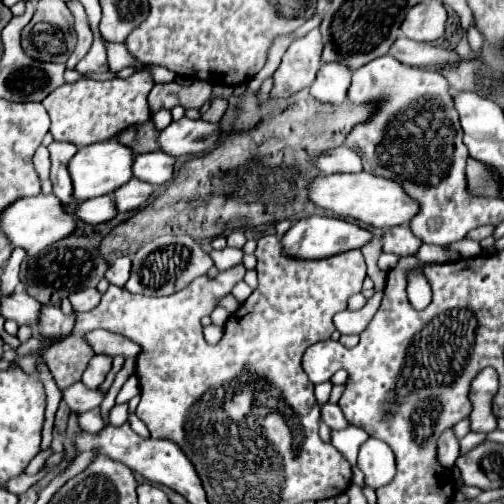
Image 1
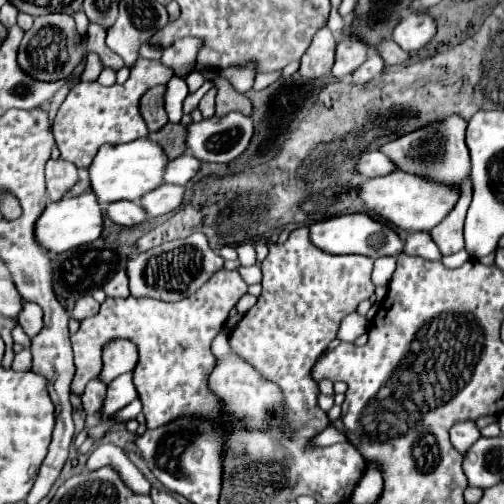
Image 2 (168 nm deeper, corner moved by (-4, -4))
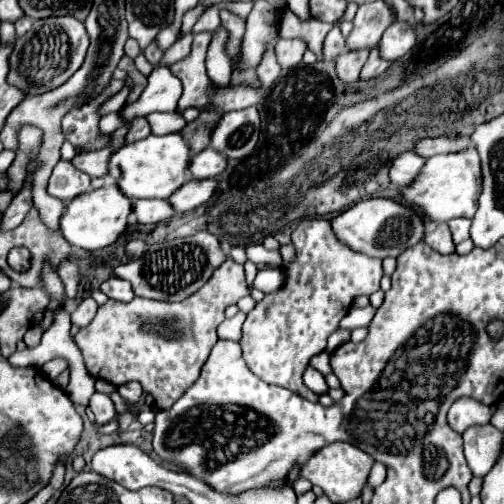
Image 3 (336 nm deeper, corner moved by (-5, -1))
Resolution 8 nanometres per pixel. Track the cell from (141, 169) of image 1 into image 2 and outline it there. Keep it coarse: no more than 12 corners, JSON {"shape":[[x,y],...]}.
{"shape":[[183,154],[167,164],[167,184],[187,184],[201,160]]}

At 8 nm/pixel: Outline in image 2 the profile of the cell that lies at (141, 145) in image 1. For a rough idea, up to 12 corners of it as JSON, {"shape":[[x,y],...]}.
{"shape":[[167,122],[149,136],[169,160],[185,152],[187,126]]}

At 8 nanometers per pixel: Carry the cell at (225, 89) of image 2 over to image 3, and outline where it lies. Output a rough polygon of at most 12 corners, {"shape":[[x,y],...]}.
{"shape":[[256,69],[234,71],[230,85],[260,85]]}

